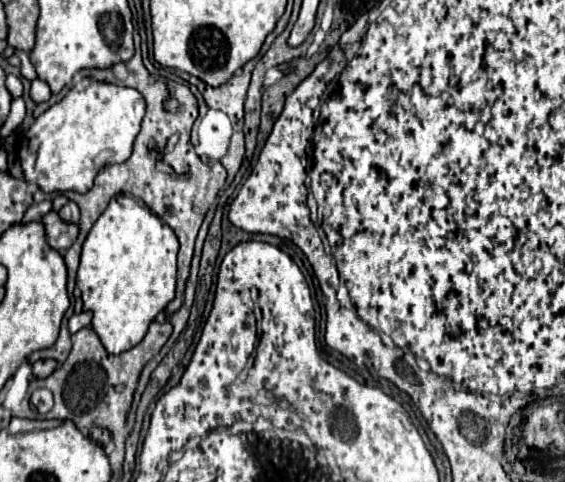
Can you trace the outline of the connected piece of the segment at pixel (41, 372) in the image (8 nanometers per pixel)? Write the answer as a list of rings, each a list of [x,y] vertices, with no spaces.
[[[38,360],[32,364],[32,372],[36,378],[46,378],[50,376],[50,372],[56,370],[56,366],[58,366],[56,360]]]

